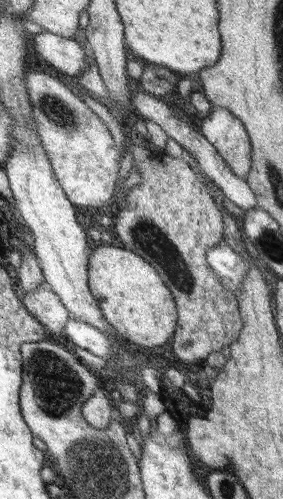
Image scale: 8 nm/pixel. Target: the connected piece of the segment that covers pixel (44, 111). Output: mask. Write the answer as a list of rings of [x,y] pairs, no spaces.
[[[44,71],[31,72],[28,74],[28,86],[40,136],[70,200],[77,206],[100,210],[113,203],[121,155],[115,151],[113,137],[103,119],[85,103],[82,94],[67,87],[60,76]]]

